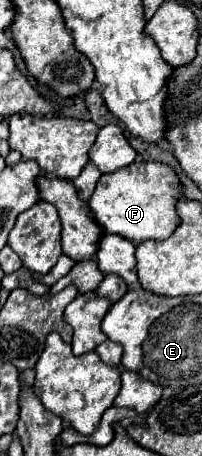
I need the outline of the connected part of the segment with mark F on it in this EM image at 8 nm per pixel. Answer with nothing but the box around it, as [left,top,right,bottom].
[71,161,183,245]

